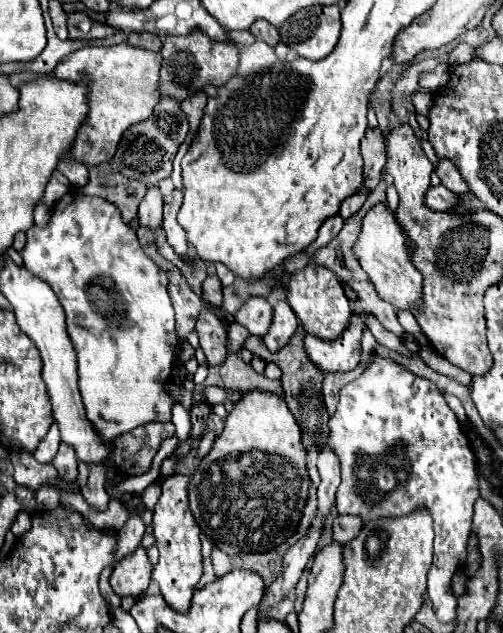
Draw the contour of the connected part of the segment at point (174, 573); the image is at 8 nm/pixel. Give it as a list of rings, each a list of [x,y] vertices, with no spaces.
[[[171,474],[161,484],[161,498],[153,510],[153,536],[159,548],[159,562],[153,568],[153,580],[159,584],[161,594],[165,596],[167,604],[177,612],[187,612],[191,604],[191,596],[197,588],[197,582],[203,574],[201,564],[201,540],[199,540],[199,526],[189,512],[189,498],[187,498],[189,476],[187,474]]]

